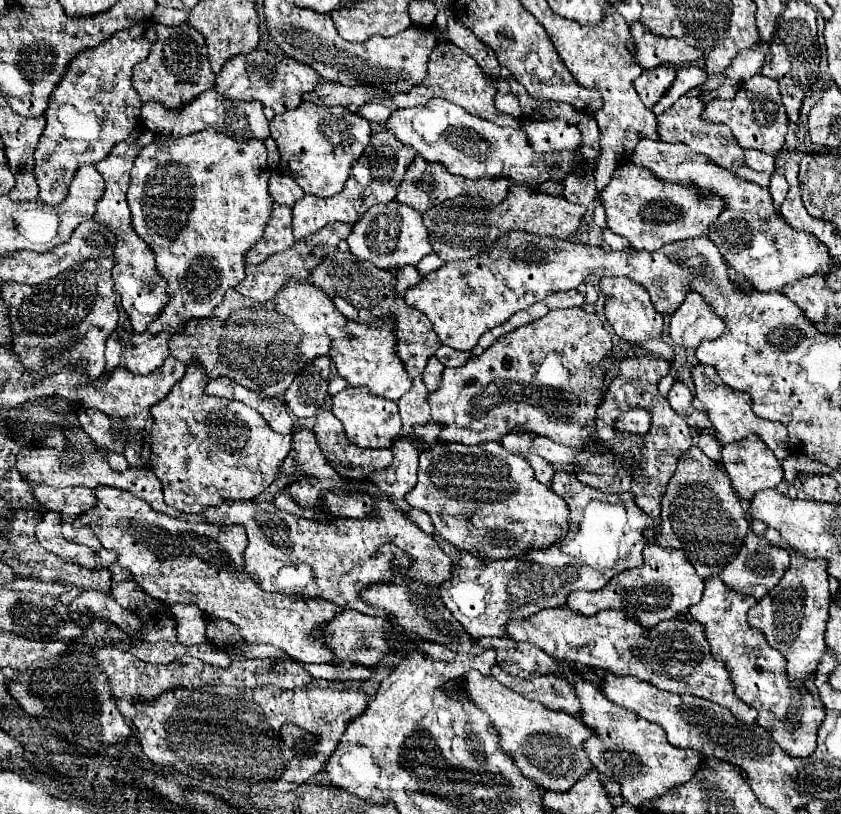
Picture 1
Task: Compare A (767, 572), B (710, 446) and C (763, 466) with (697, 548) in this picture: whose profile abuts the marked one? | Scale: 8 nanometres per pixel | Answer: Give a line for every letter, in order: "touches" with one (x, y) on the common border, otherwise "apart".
A: touches (736, 555)
B: touches (707, 456)
C: touches (730, 481)

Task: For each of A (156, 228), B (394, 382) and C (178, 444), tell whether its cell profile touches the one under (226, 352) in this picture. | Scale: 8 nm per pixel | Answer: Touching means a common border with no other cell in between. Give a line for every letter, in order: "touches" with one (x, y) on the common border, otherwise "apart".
A: touches (196, 318)
B: touches (331, 336)
C: touches (200, 368)

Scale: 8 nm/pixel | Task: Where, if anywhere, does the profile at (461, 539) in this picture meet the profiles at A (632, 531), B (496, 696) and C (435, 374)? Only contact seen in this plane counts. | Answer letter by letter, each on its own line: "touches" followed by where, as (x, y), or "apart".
A: touches (568, 523)
B: apart
C: apart

